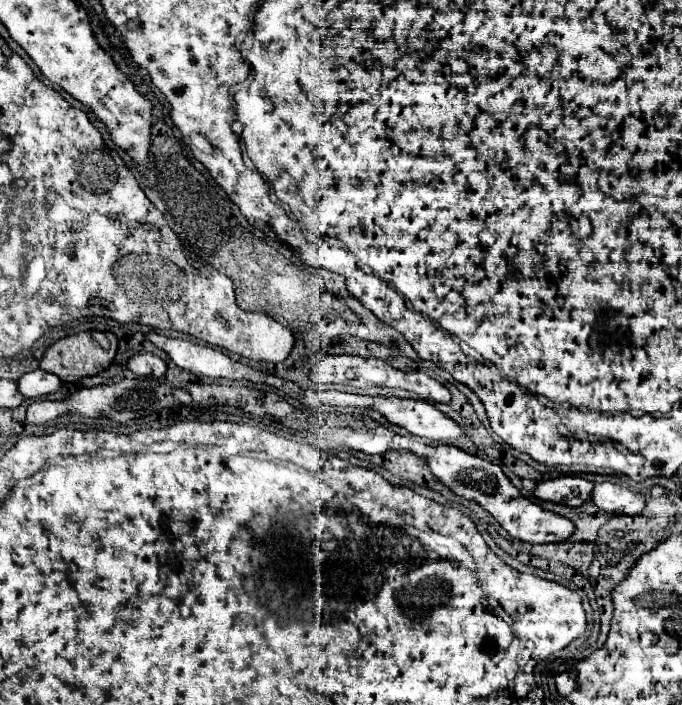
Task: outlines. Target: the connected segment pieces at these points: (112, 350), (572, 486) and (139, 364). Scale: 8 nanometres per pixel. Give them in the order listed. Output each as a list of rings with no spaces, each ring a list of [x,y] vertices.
[[[78,332],[78,334],[72,334],[72,336],[66,336],[58,342],[54,342],[46,352],[44,352],[44,358],[40,362],[40,368],[50,372],[50,374],[56,374],[62,382],[76,382],[84,376],[96,376],[100,374],[102,370],[106,370],[114,356],[116,356],[116,348],[118,348],[118,338],[112,334],[112,332],[106,332],[106,338],[110,342],[110,348],[104,350],[92,336],[92,332]]]
[[[562,476],[562,478],[538,482],[534,496],[538,500],[546,500],[546,502],[582,506],[592,500],[592,488],[594,488],[594,484],[584,478]]]
[[[138,352],[128,360],[128,370],[132,370],[136,376],[154,376],[162,378],[166,372],[166,362],[150,352]]]

